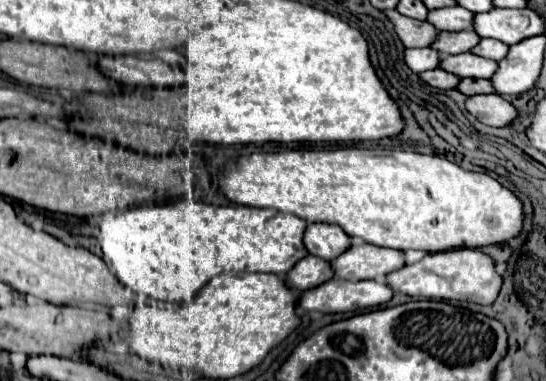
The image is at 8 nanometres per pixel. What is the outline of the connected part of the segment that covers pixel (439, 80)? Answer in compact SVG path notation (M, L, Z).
M435 68L431 72L423 72L421 80L431 84L431 86L437 86L441 90L449 90L449 88L455 88L461 82L461 76L457 76L453 72L447 72L443 68Z

